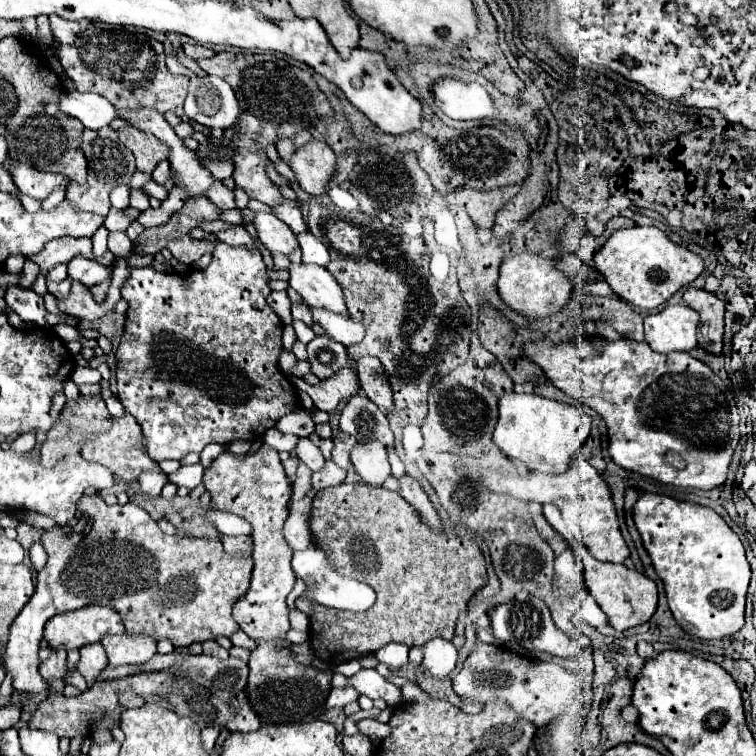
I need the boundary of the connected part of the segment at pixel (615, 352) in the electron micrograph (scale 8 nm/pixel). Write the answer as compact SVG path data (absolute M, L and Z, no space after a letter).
M628 338L608 342L608 346L572 346L542 340L526 344L524 354L544 370L554 386L594 408L604 418L610 436L608 452L618 466L664 484L690 486L698 490L712 490L726 480L730 460L740 442L740 416L738 406L734 404L732 386L712 372L702 360L688 352L660 356L654 354L646 342Z

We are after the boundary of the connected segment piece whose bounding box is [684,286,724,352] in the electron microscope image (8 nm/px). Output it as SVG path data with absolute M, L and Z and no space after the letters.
M692 286L684 292L684 300L700 314L700 322L698 322L700 338L710 340L708 336L712 336L714 340L712 352L718 352L724 336L724 302L718 300L716 294L710 294L706 290L698 290Z

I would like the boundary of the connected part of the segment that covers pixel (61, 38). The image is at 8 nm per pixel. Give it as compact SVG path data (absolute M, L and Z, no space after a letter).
M50 16L50 26L52 26L52 34L56 38L56 42L64 42L64 44L72 44L72 40L84 30L84 26L88 26L88 20L82 22L68 22L60 16Z

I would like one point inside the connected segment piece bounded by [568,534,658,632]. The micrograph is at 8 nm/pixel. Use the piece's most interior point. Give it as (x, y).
(628, 598)

